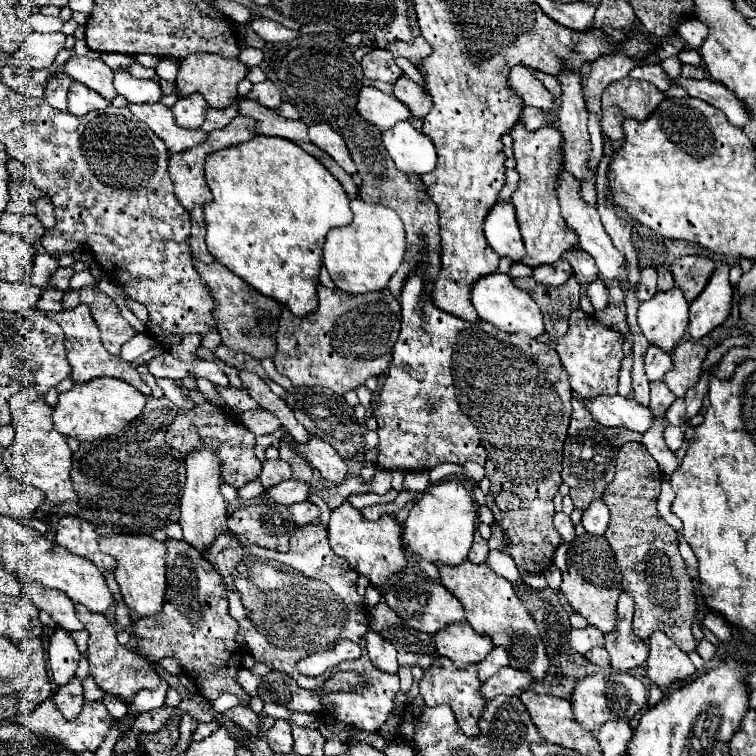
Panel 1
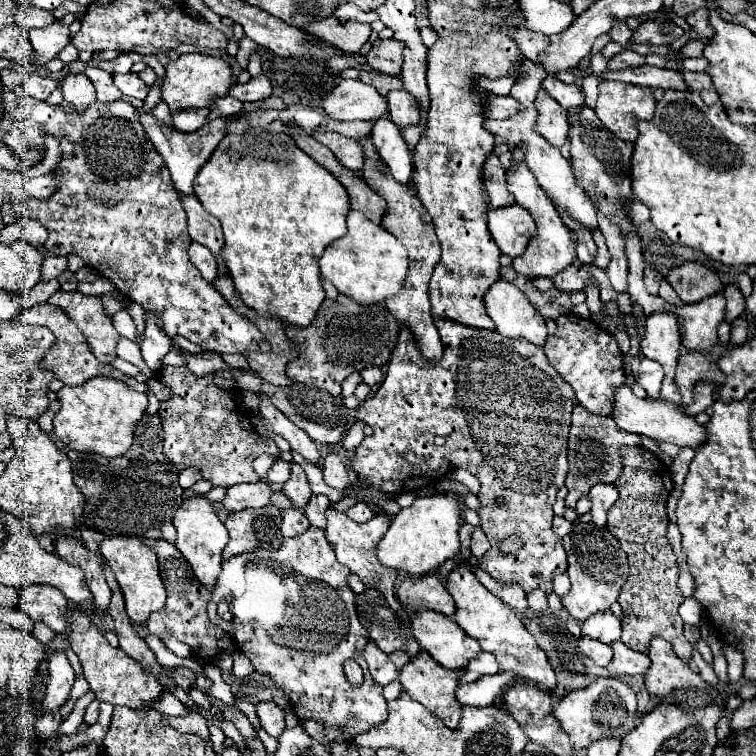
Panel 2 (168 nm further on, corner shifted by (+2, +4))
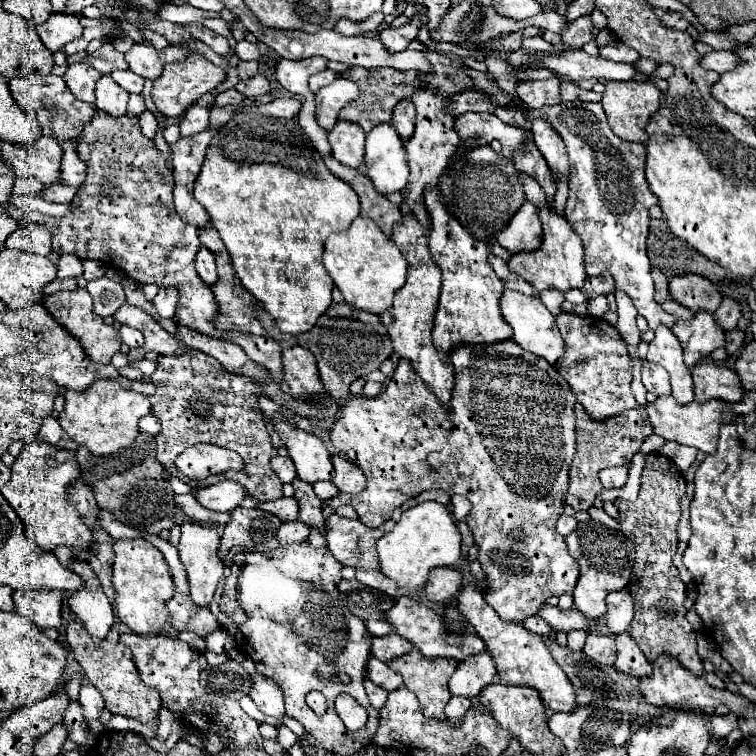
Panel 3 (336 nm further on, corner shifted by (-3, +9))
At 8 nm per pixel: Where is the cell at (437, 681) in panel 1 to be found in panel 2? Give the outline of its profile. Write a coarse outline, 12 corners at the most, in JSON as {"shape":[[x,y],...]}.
{"shape":[[420,652],[400,670],[406,694],[448,728],[462,720],[456,688],[464,670]]}

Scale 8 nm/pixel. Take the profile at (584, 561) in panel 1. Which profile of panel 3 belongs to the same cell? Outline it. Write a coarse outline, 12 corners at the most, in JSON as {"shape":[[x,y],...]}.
{"shape":[[593,519],[565,537],[581,567],[573,593],[587,619],[627,587],[635,547]]}

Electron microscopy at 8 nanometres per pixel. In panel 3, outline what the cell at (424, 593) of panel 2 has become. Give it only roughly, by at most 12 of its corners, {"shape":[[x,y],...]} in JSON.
{"shape":[[451,567],[429,571],[425,595],[433,603],[451,603],[461,573]]}

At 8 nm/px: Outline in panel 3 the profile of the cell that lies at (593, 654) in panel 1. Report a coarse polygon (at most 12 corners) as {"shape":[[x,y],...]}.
{"shape":[[587,635],[583,653],[601,665],[613,665],[615,641]]}

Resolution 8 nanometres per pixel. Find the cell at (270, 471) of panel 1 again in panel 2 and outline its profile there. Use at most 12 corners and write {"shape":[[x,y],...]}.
{"shape":[[278,458],[268,470],[268,482],[284,484],[290,464]]}

